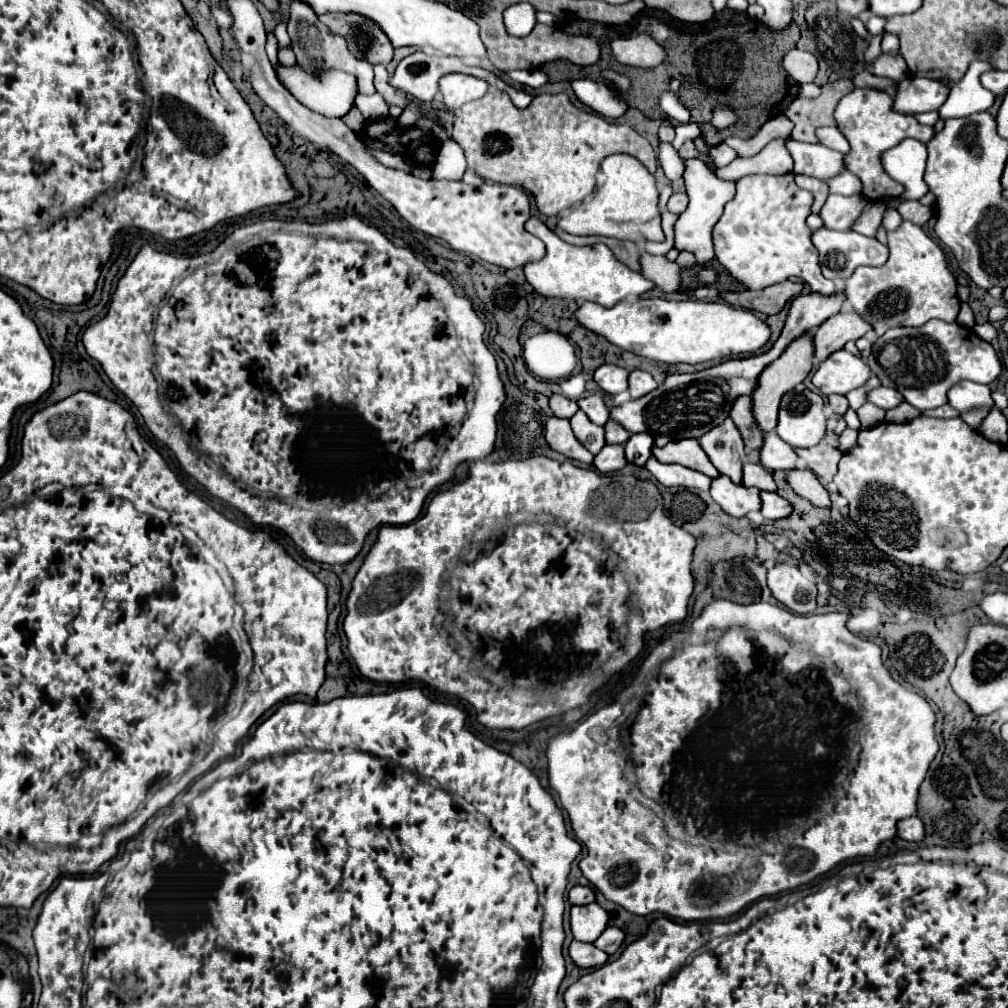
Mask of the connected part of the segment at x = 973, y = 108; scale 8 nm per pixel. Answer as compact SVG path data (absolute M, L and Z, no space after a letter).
M980 60L972 62L968 66L968 72L964 74L964 78L960 78L952 86L948 100L938 110L942 120L970 116L972 112L987 111L994 104L995 95L984 88L978 80L978 76L986 70L990 70L990 66L986 62L980 62Z

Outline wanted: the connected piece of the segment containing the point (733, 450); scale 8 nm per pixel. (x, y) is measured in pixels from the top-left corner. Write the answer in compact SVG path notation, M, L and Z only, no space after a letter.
M730 418L706 432L700 438L700 446L720 474L728 476L736 484L742 484L744 444L738 440L738 428L734 428Z

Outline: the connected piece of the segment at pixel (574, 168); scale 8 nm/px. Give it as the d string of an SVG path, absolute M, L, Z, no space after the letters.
M502 92L464 104L454 118L452 138L464 150L468 168L498 184L522 186L534 194L546 216L582 202L596 184L600 162L612 154L636 156L648 172L656 172L656 154L650 142L628 126L608 124L602 116L576 108L566 94L540 94L528 108L518 110Z

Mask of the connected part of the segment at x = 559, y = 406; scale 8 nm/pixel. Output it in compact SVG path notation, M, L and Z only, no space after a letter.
M560 394L550 396L550 408L552 408L554 416L558 416L558 418L572 418L578 412L578 404Z

